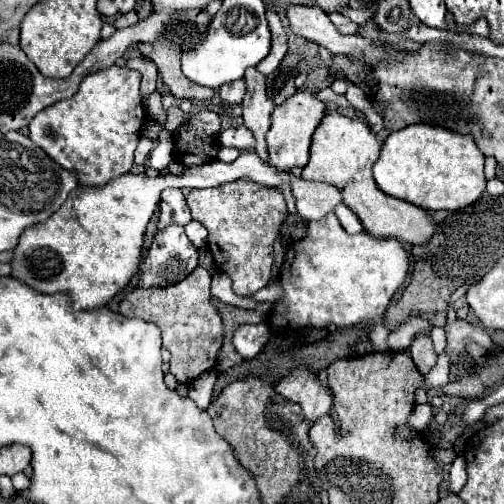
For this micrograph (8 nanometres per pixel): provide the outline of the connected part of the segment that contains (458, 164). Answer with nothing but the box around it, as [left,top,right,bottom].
[373,125,487,211]

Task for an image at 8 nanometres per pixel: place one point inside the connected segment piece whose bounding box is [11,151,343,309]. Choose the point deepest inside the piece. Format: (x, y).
(90, 249)

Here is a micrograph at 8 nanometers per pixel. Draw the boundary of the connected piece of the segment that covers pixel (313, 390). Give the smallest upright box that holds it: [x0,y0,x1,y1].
[275,369,333,425]

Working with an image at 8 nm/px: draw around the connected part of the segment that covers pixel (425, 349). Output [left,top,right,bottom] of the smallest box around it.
[413,335,437,375]

